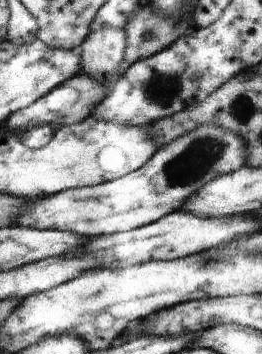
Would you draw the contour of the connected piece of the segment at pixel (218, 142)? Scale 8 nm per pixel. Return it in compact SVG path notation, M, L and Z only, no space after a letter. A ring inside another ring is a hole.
M202 124L172 144L158 148L149 161L133 173L101 185L40 197L34 204L30 202L17 224L34 230L59 230L87 238L134 230L182 209L182 204L192 194L197 194L214 178L230 174L245 163L246 148L232 132L216 124Z

